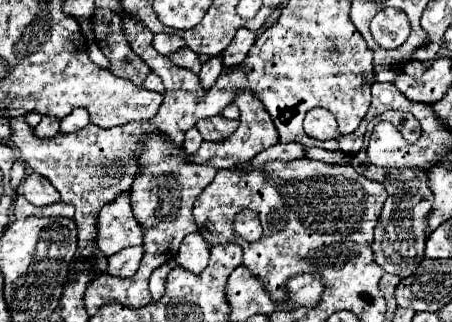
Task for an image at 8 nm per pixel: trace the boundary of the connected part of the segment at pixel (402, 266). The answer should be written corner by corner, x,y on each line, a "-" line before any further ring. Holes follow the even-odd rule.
385,111
375,121
373,119
368,123
363,148
351,160
351,165
355,167
357,173
365,175
367,179
385,183
385,189
387,189
389,197
387,197
385,207
383,207
383,211
377,219
375,239
373,239
371,249
373,249
375,261
385,269
385,273
405,277
405,275
411,275
415,271
417,263
423,259
423,251
425,251
425,217
427,217
427,213
431,211
431,205
433,205
433,191
429,189
427,169
419,169
419,167
415,167
415,169
407,169
407,167
403,167
403,169
377,169
371,163
364,163
368,159
366,149
371,133
375,125
381,123
381,121
393,123
409,143
415,143
419,139
421,127
419,127
419,123
415,121
415,117
411,113
-
389,205
393,205
393,207
389,207

